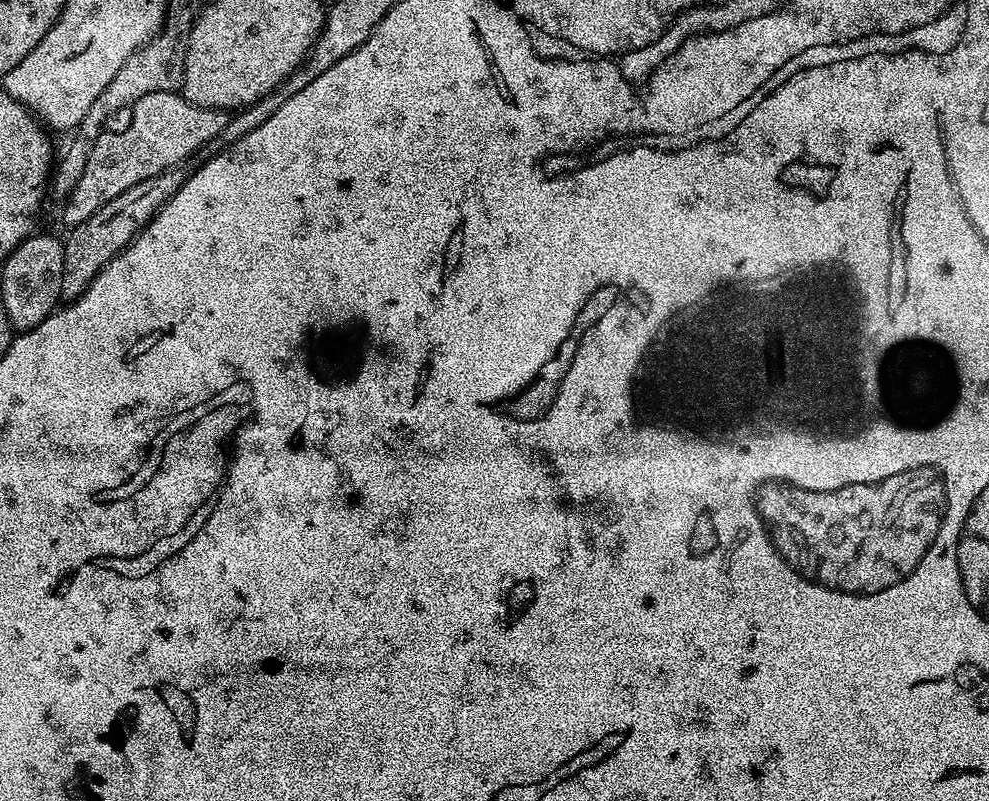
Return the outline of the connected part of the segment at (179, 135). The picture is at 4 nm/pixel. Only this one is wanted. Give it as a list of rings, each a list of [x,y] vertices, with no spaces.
[[[151,92],[130,109],[132,117],[128,120],[128,125],[121,132],[101,131],[98,142],[94,142],[94,150],[90,150],[90,162],[86,162],[86,170],[82,178],[78,178],[78,186],[68,193],[64,204],[64,220],[68,226],[75,226],[86,222],[106,202],[114,202],[118,194],[126,194],[130,186],[138,186],[138,182],[146,182],[146,178],[154,178],[171,168],[179,168],[191,158],[195,152],[200,152],[208,143],[219,141],[222,130],[228,125],[229,113],[222,108],[203,108],[194,106],[185,100],[180,92]]]

